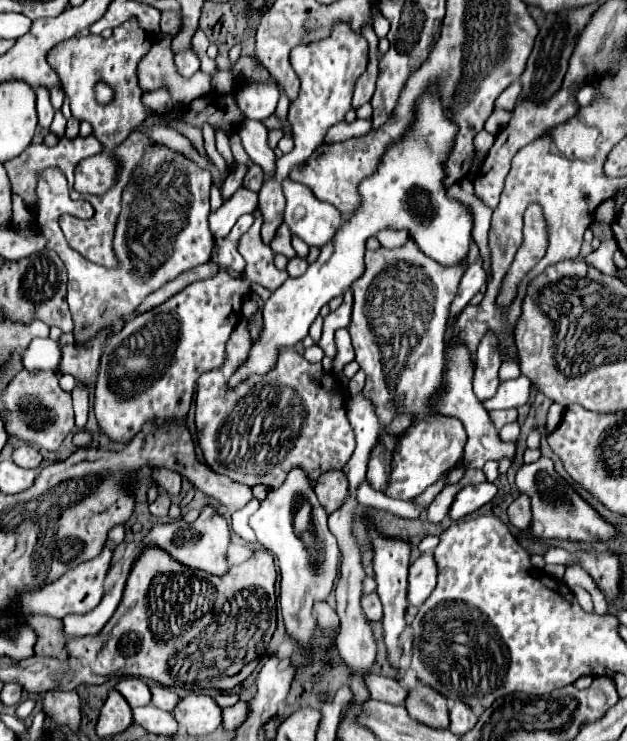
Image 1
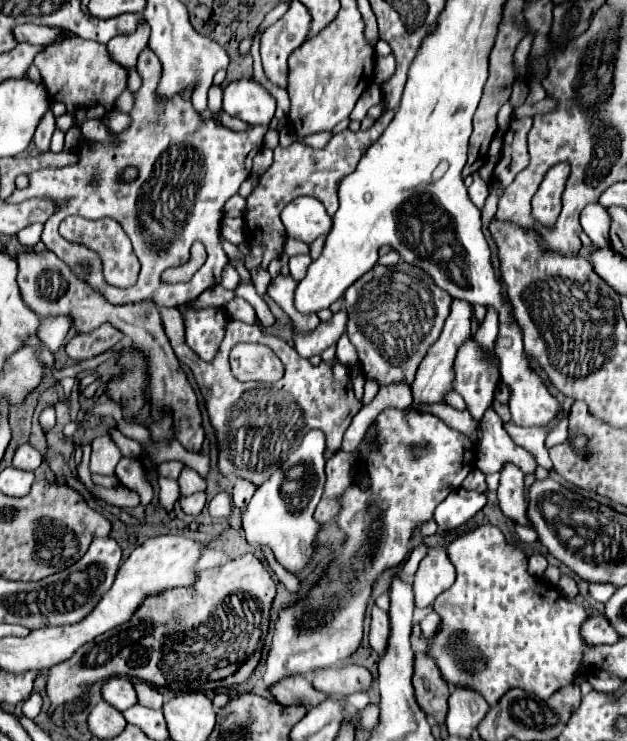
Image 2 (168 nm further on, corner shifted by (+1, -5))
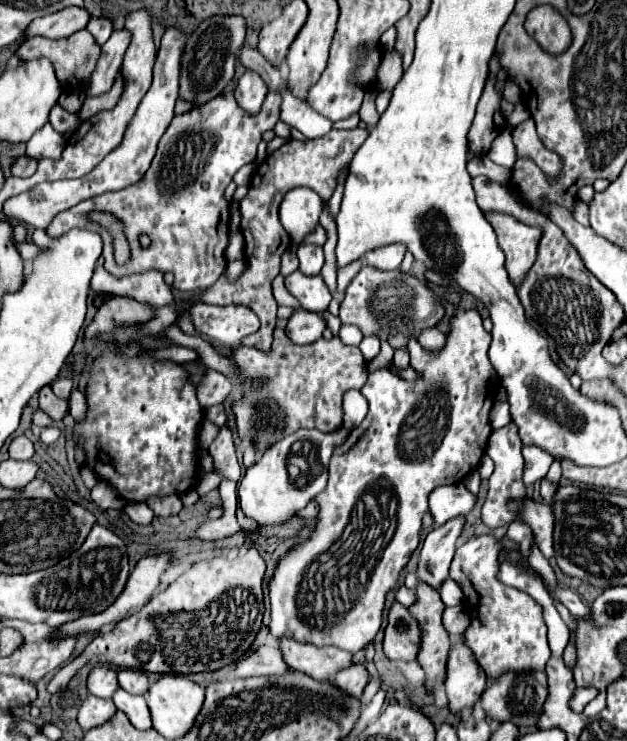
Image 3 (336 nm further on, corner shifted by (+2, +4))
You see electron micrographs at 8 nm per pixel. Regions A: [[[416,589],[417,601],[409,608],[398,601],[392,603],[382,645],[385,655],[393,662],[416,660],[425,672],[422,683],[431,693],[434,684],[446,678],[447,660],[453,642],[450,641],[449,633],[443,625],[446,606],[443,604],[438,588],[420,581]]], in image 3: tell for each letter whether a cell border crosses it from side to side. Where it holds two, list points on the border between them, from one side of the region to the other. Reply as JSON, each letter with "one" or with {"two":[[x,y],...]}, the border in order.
{"A":{"two":[[409,608],[408,610],[419,623],[421,633],[420,647],[416,660]]}}

